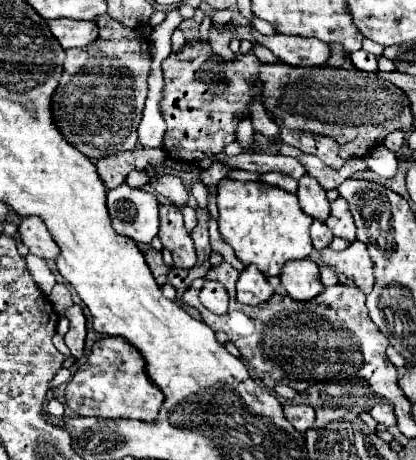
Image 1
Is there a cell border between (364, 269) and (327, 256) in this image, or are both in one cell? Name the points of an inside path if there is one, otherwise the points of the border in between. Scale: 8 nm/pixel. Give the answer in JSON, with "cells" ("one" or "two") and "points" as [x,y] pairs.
{"cells":"one","points":[[341,257]]}

